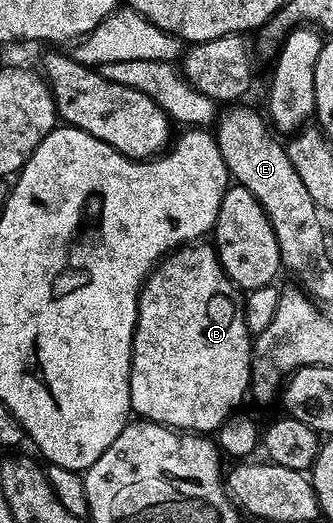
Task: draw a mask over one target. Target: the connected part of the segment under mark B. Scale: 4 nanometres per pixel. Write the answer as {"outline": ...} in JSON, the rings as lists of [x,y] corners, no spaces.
{"outline":[[[192,243],[182,246],[164,256],[163,260],[151,270],[143,290],[139,292],[139,314],[133,335],[131,348],[131,412],[136,418],[152,421],[158,425],[167,425],[171,429],[178,429],[200,435],[214,434],[225,423],[225,419],[240,408],[243,396],[248,396],[251,383],[251,358],[253,356],[253,337],[247,332],[243,301],[235,298],[237,290],[229,275],[221,267],[219,257],[214,248],[207,243]]]}

